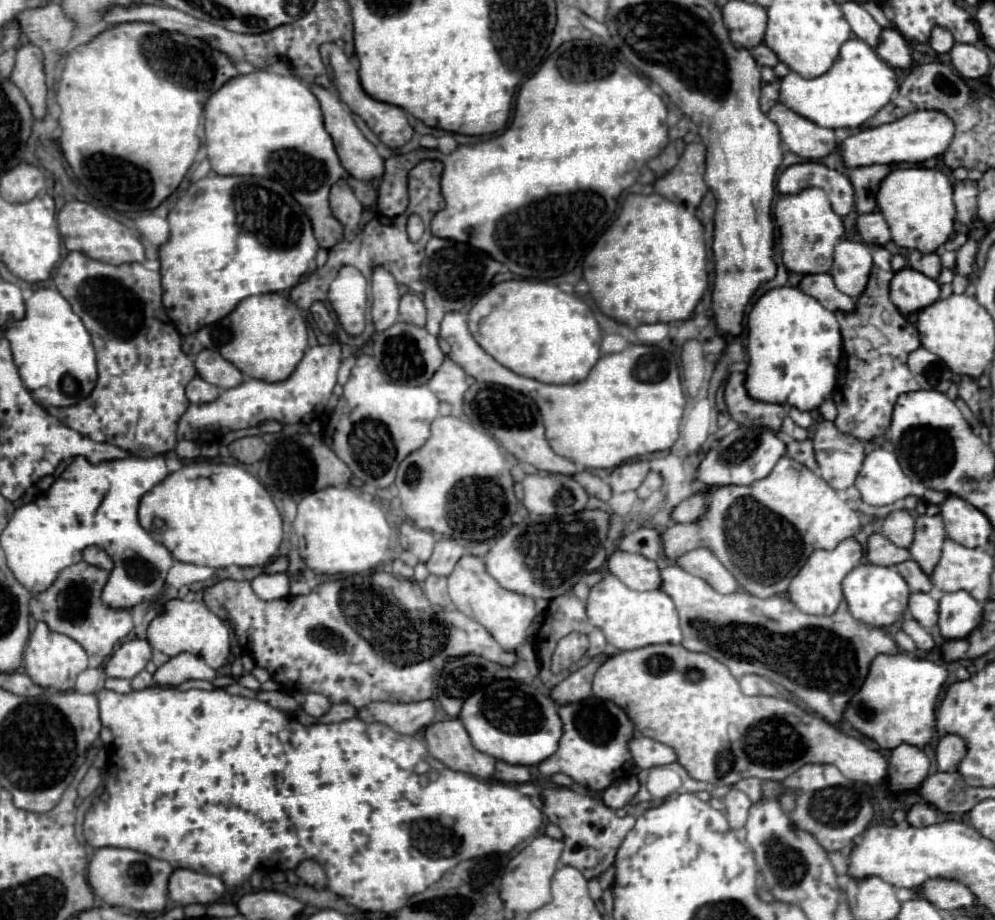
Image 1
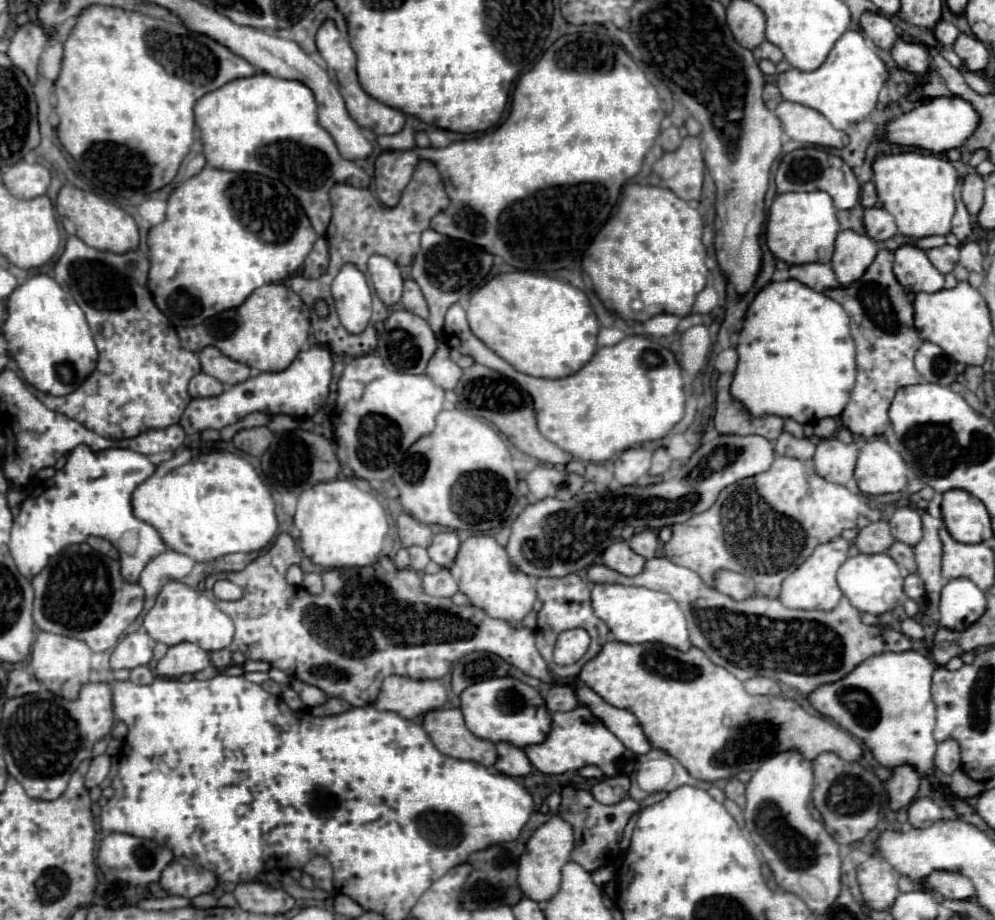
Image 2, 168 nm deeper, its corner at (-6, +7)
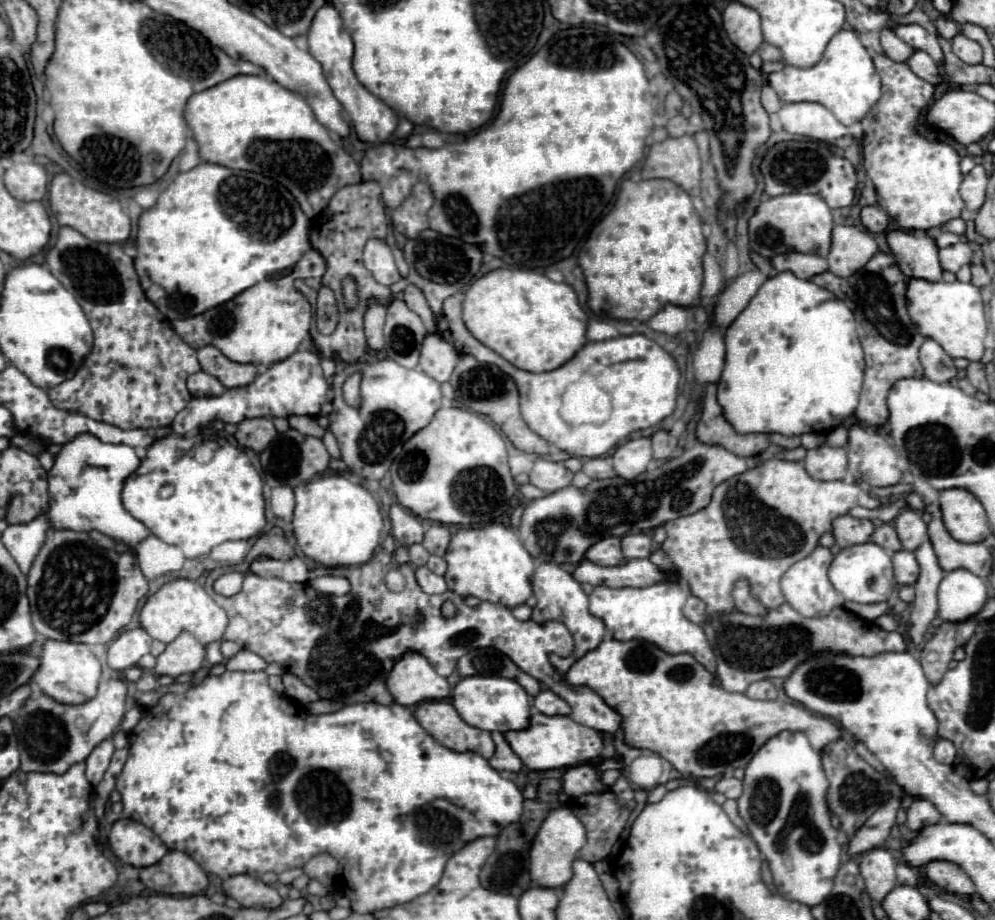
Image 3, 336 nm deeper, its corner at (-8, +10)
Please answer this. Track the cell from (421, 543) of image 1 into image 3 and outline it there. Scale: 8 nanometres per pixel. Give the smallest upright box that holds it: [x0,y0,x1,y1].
[389,504,423,548]

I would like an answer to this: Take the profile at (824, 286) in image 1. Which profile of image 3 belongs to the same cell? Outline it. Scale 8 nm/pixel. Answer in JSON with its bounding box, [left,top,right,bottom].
[771,252,827,278]

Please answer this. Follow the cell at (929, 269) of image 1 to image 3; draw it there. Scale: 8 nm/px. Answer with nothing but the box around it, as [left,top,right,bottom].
[939,242,971,272]

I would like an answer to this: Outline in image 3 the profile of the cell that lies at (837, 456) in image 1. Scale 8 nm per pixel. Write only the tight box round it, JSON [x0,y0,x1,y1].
[803,446,847,480]

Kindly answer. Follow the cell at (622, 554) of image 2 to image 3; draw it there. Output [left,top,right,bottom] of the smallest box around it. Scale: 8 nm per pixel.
[585,536,627,566]

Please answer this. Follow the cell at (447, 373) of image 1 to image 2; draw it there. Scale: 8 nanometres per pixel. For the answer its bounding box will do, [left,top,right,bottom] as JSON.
[427,343,463,391]

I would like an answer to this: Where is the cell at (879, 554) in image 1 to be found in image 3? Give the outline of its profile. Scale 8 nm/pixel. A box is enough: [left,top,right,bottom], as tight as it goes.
[831,516,875,548]

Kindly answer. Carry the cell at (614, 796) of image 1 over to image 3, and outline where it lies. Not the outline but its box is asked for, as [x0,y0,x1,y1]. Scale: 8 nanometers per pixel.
[563,764,607,798]

